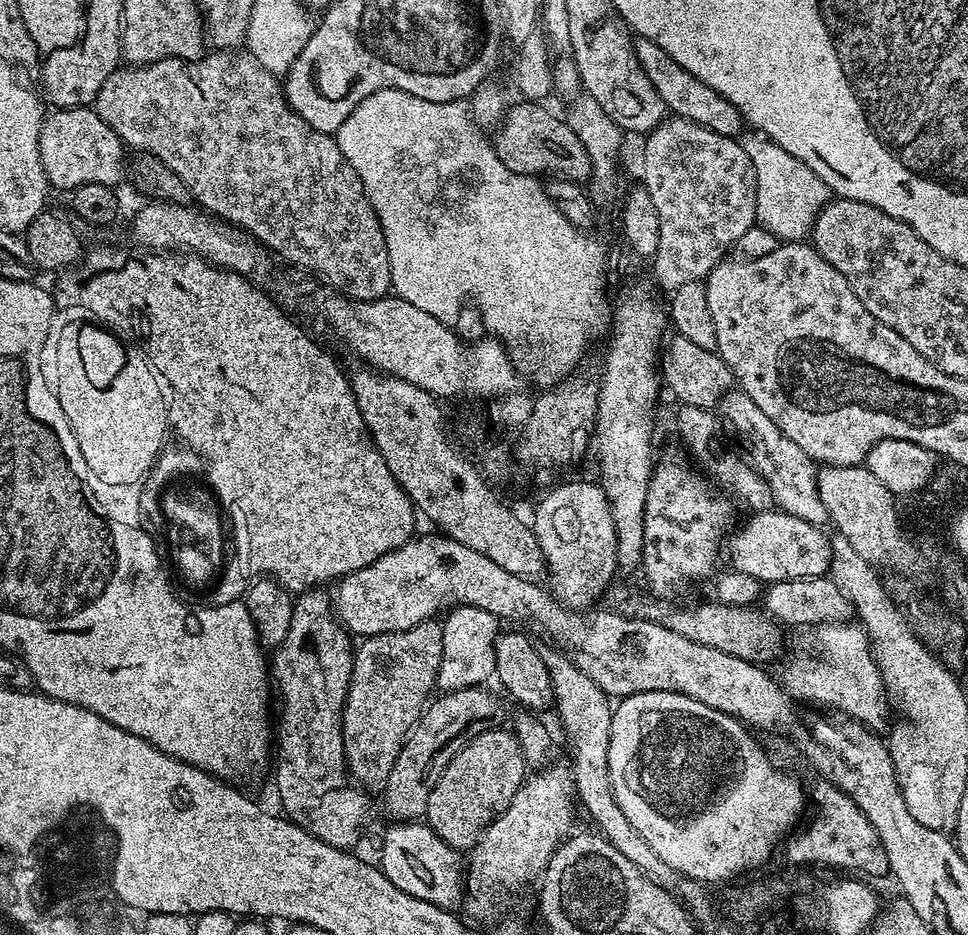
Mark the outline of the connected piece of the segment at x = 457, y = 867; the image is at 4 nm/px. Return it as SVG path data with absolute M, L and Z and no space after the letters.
M396 822L391 825L392 829L384 836L384 845L380 848L380 860L378 867L380 871L398 886L406 894L418 898L422 902L430 902L439 908L455 909L462 900L462 860L457 853L447 844L434 834L434 830L429 828L424 822Z

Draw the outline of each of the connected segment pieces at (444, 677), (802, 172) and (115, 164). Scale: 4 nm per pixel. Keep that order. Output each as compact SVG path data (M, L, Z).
M462 604L451 609L442 623L442 662L436 675L436 688L446 693L487 685L487 680L496 675L496 637L502 631L501 621L490 610Z
M760 134L745 135L742 143L750 162L754 162L756 179L756 223L761 224L781 242L804 242L811 237L818 214L828 205L830 193L826 182L806 166L798 162L794 154L786 154L778 146Z
M88 106L53 111L40 128L42 164L53 189L71 190L90 183L120 186L124 180L124 152L126 145L120 135Z

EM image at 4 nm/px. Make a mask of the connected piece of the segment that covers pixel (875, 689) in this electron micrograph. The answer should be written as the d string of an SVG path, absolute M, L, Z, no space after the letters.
M849 622L846 624L822 624L815 629L812 636L813 652L800 652L792 656L780 668L778 680L785 692L793 701L809 700L812 704L825 704L825 709L835 710L837 713L853 717L869 728L879 729L879 724L890 713L890 701L884 693L882 674L872 657L871 644L868 641L868 633L859 623Z

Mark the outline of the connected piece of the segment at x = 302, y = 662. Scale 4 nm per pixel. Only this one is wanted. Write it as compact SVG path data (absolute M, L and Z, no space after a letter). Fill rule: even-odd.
M309 590L295 597L290 630L286 630L283 644L270 656L270 676L275 691L276 688L280 691L280 720L278 716L278 727L274 732L274 768L276 764L276 792L284 807L283 815L322 842L345 850L355 849L364 827L372 820L372 800L368 797L371 795L360 786L344 788L350 777L344 757L342 722L344 706L348 702L348 687L352 681L353 651L353 637L337 620L333 597L329 593L327 596L324 590Z

